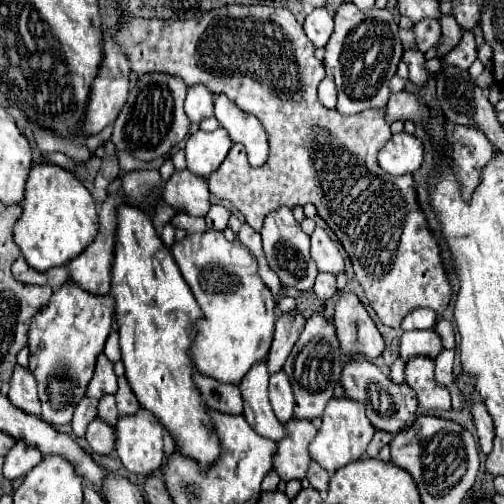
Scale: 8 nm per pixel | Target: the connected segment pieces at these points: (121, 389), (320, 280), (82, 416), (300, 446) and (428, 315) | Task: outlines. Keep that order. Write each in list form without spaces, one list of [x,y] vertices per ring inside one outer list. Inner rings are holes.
[[[124,376],[118,378],[118,392],[114,396],[116,396],[118,412],[138,412],[140,410],[140,402],[136,400],[136,396]]]
[[[320,272],[320,274],[316,276],[314,292],[316,292],[316,296],[318,296],[318,298],[328,300],[328,298],[332,298],[332,296],[334,296],[334,292],[336,292],[336,290],[338,290],[338,288],[336,288],[336,276],[334,276],[334,274]]]
[[[84,396],[84,398],[80,400],[80,404],[76,406],[74,418],[72,418],[72,430],[74,430],[74,434],[76,434],[78,438],[82,438],[82,436],[86,434],[88,424],[96,418],[96,404],[98,404],[98,400]]]
[[[296,420],[284,424],[286,426],[286,438],[276,442],[274,452],[274,470],[278,476],[288,482],[292,478],[302,480],[306,476],[310,456],[308,456],[308,444],[316,436],[316,428],[310,420]]]
[[[418,308],[402,320],[402,330],[426,330],[434,328],[436,314],[430,308]]]

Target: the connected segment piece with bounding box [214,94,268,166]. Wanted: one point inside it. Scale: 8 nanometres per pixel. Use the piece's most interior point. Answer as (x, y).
(244, 128)

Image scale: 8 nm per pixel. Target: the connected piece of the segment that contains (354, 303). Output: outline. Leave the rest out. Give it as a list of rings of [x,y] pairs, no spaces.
[[[354,294],[340,296],[334,312],[334,326],[340,348],[346,356],[364,354],[366,358],[374,360],[384,352],[386,344],[382,334]]]

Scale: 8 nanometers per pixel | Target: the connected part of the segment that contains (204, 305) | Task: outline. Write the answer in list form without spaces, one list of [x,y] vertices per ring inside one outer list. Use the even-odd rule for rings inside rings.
[[[218,230],[190,234],[184,242],[176,242],[172,246],[172,256],[204,314],[204,318],[200,318],[196,324],[198,332],[190,346],[190,358],[194,362],[194,368],[220,382],[238,384],[244,378],[244,374],[252,368],[252,364],[266,358],[272,344],[272,332],[276,322],[276,312],[266,308],[266,298],[270,298],[270,294],[264,282],[260,282],[256,258],[238,240],[228,242],[224,234]]]

